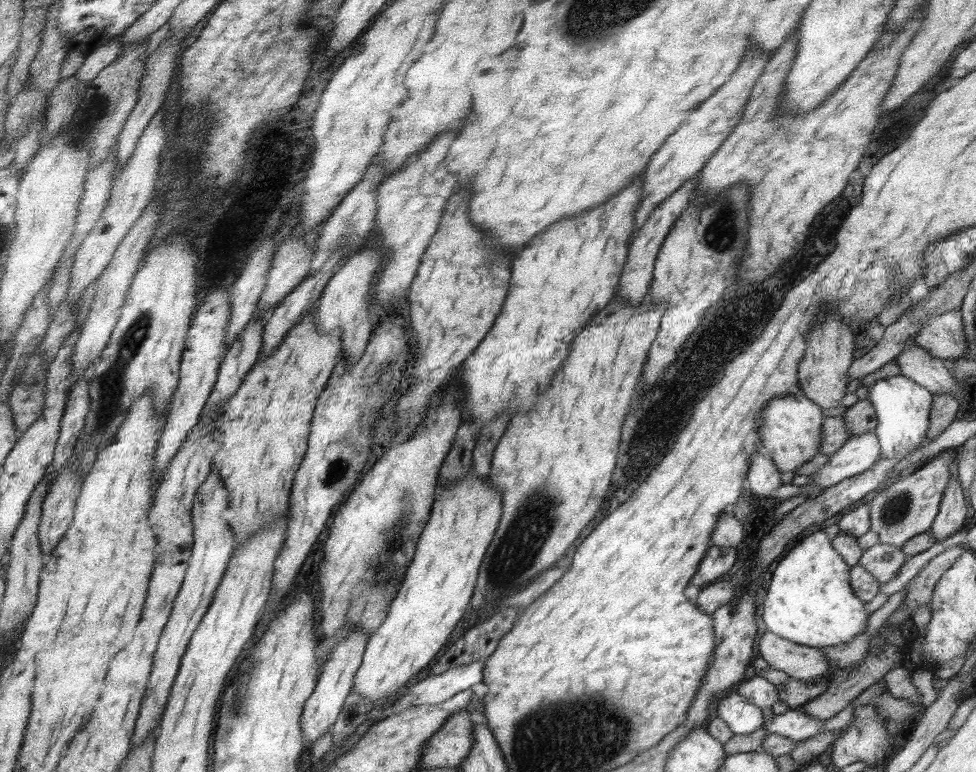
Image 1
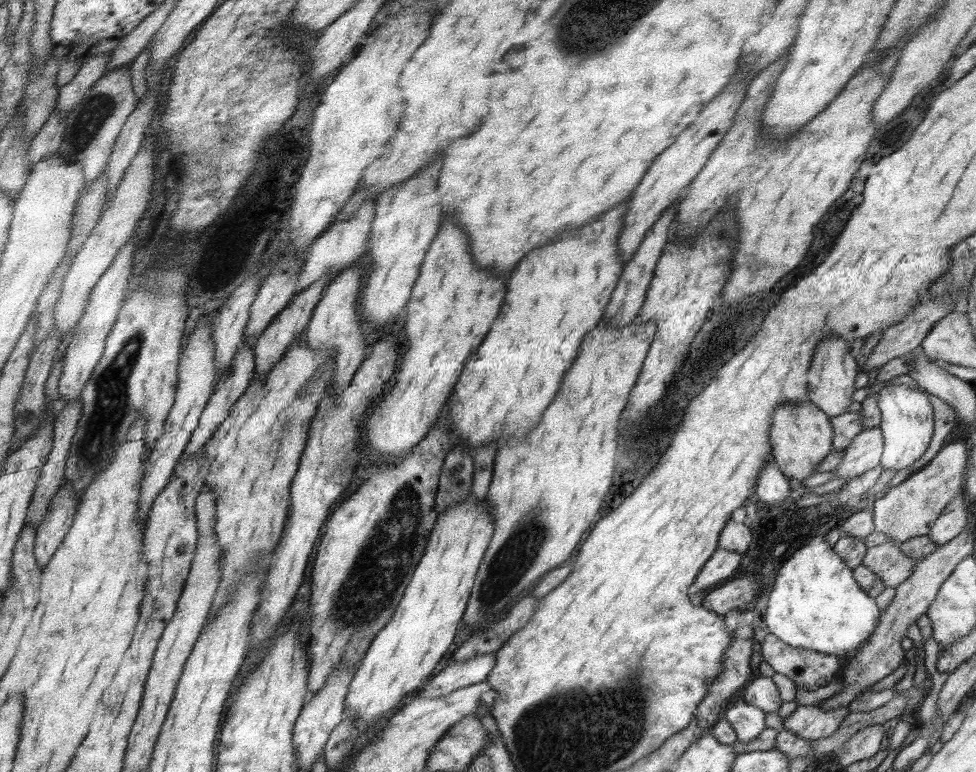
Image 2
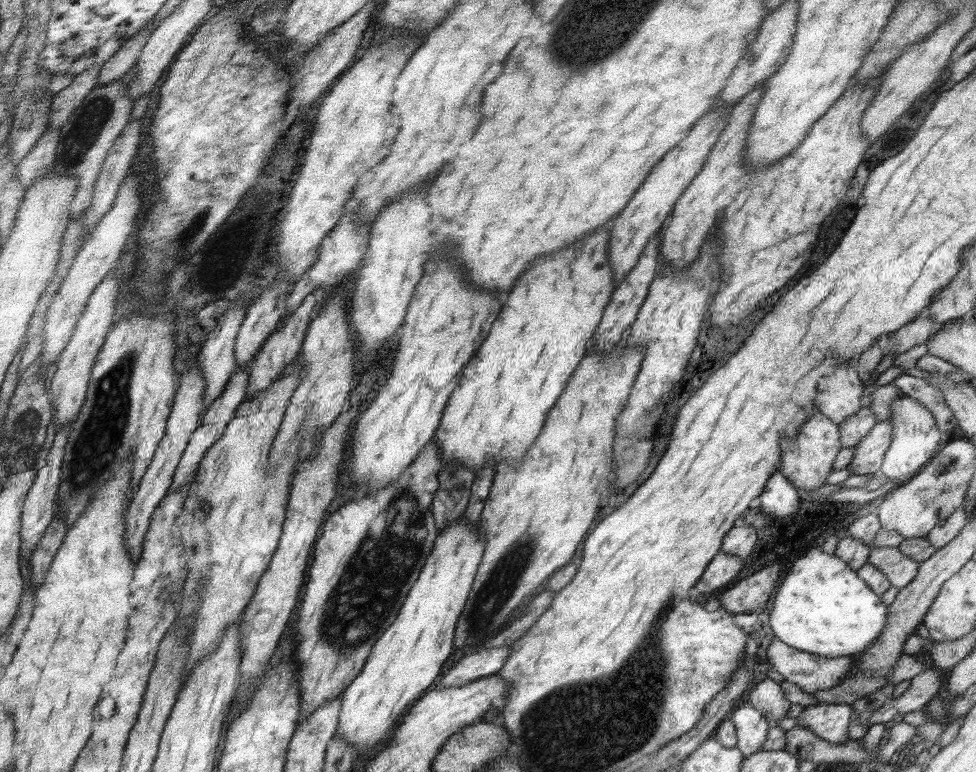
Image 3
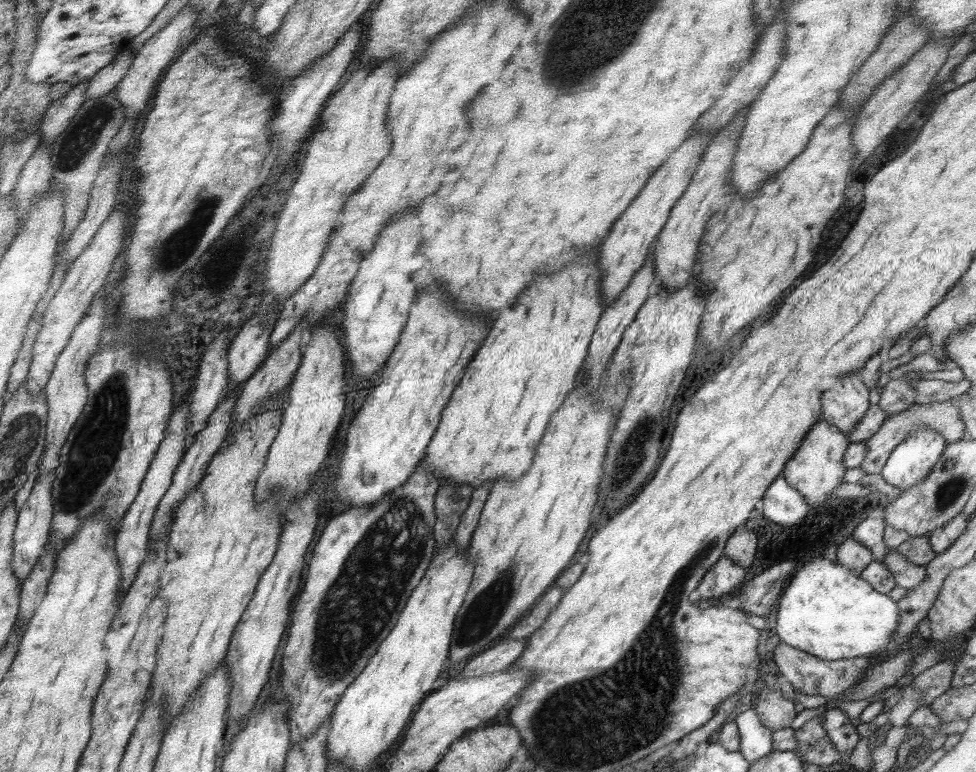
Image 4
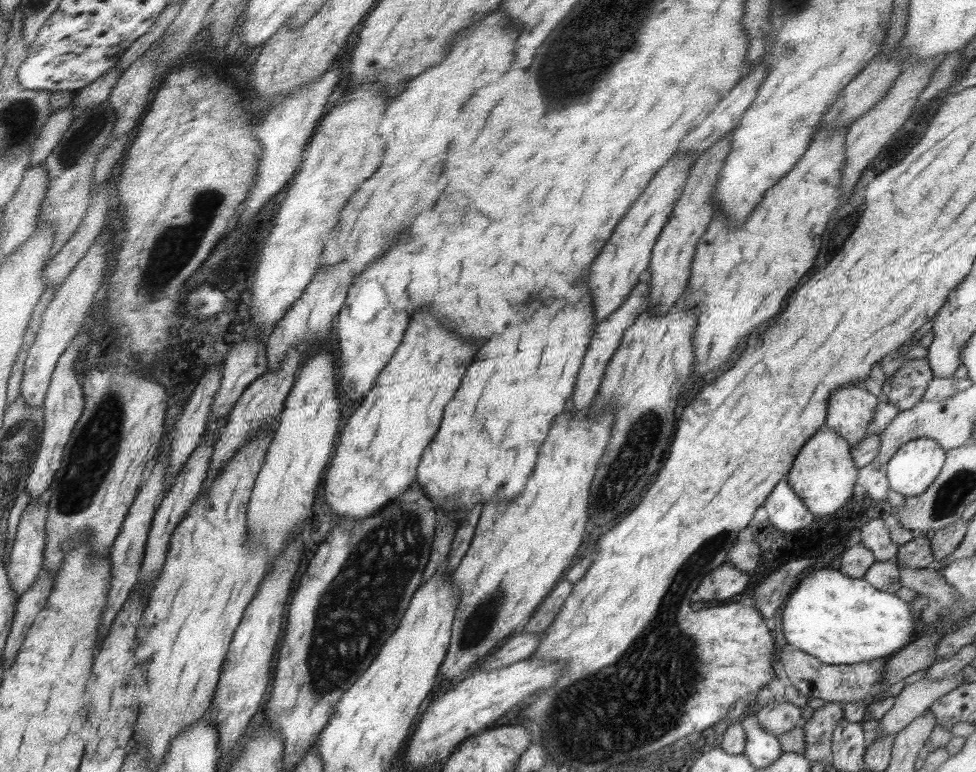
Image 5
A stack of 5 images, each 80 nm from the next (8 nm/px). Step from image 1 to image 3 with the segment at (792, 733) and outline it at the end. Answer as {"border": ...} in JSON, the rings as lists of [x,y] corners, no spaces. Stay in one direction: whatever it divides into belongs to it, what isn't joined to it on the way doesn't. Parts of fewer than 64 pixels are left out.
{"border":[[[823,704],[806,706],[797,716],[799,726],[809,728],[818,738],[835,745],[850,741],[847,730],[853,719],[853,708],[846,704]]]}

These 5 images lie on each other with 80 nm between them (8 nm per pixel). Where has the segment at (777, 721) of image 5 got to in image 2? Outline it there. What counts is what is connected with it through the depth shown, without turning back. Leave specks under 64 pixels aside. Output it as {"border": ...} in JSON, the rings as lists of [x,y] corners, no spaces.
{"border":[[[763,675],[749,682],[741,692],[747,704],[760,708],[765,714],[778,712],[784,702],[776,683],[770,677]]]}

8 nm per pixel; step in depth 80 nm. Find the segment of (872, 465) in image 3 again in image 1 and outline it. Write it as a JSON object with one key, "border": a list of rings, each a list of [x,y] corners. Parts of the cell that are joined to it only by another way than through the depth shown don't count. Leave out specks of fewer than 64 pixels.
{"border":[[[876,432],[851,436],[844,446],[830,455],[828,464],[811,474],[812,485],[821,489],[841,483],[841,480],[866,472],[880,460],[881,447]]]}

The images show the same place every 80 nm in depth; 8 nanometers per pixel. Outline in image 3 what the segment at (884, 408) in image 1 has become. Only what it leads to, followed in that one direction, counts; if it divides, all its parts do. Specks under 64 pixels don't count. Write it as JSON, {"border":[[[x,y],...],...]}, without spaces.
{"border":[[[902,395],[894,399],[891,402],[889,418],[894,425],[894,436],[883,458],[880,473],[885,474],[891,480],[897,478],[903,485],[922,472],[948,438],[938,429],[931,410],[914,397]]]}

